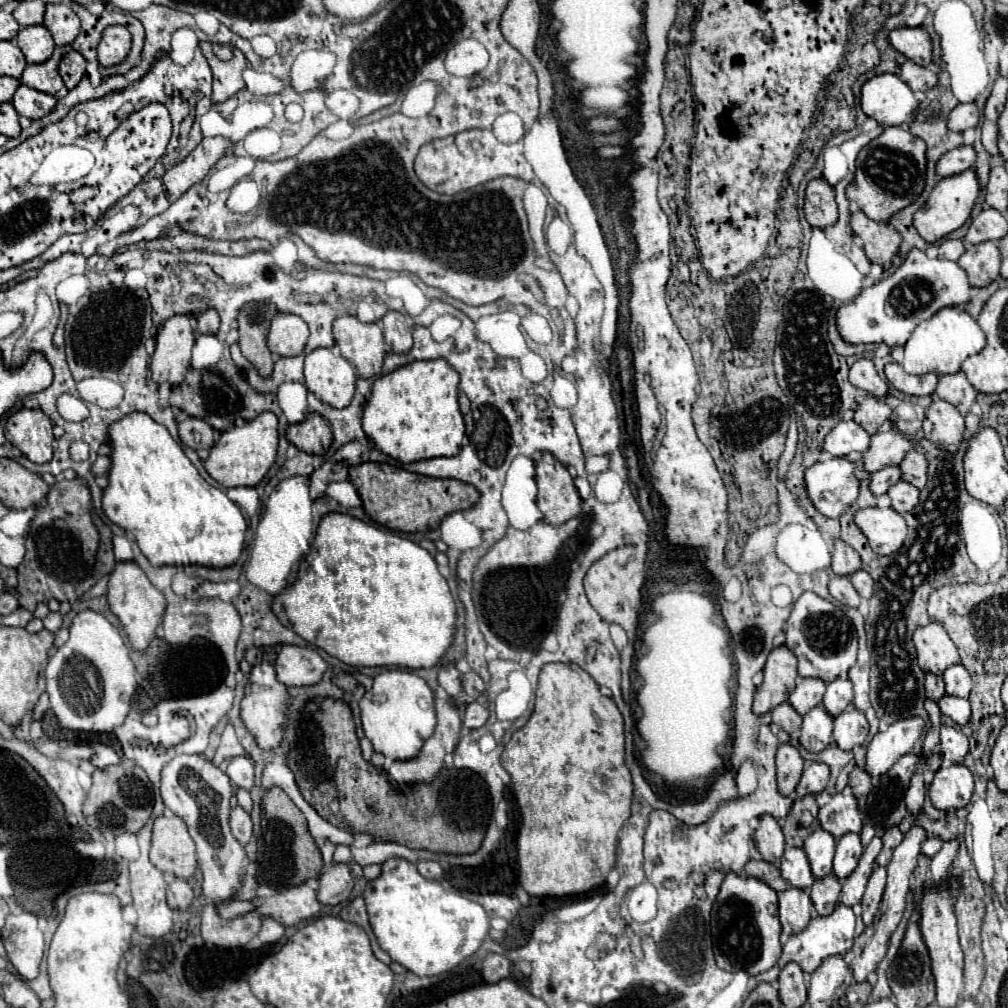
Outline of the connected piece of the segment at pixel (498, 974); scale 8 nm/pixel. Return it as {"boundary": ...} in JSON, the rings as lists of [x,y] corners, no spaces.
{"boundary":[[[487,954],[487,958],[483,960],[481,974],[483,974],[485,982],[499,982],[503,978],[509,978],[511,962],[501,954]]]}

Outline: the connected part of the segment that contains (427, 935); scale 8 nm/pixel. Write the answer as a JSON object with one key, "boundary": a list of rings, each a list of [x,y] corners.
{"boundary":[[[403,858],[387,860],[381,864],[381,868],[383,868],[383,874],[377,880],[367,884],[363,898],[367,904],[369,920],[377,936],[377,942],[385,952],[389,952],[389,956],[395,962],[399,962],[401,966],[405,966],[417,976],[435,976],[457,968],[465,958],[473,956],[479,950],[479,946],[489,934],[491,918],[477,902],[467,900],[457,892],[445,892],[439,882],[423,878],[417,872],[417,868]]]}

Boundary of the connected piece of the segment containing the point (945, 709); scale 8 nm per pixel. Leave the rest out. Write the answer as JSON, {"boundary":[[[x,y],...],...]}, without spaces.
{"boundary":[[[943,696],[939,700],[939,708],[947,718],[951,718],[959,726],[965,726],[969,722],[969,718],[971,718],[971,704],[965,698]]]}

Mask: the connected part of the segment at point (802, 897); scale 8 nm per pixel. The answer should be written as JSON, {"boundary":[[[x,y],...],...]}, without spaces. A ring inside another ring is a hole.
{"boundary":[[[787,888],[779,892],[779,918],[785,934],[797,934],[801,932],[813,912],[813,902],[809,894],[801,888]]]}

